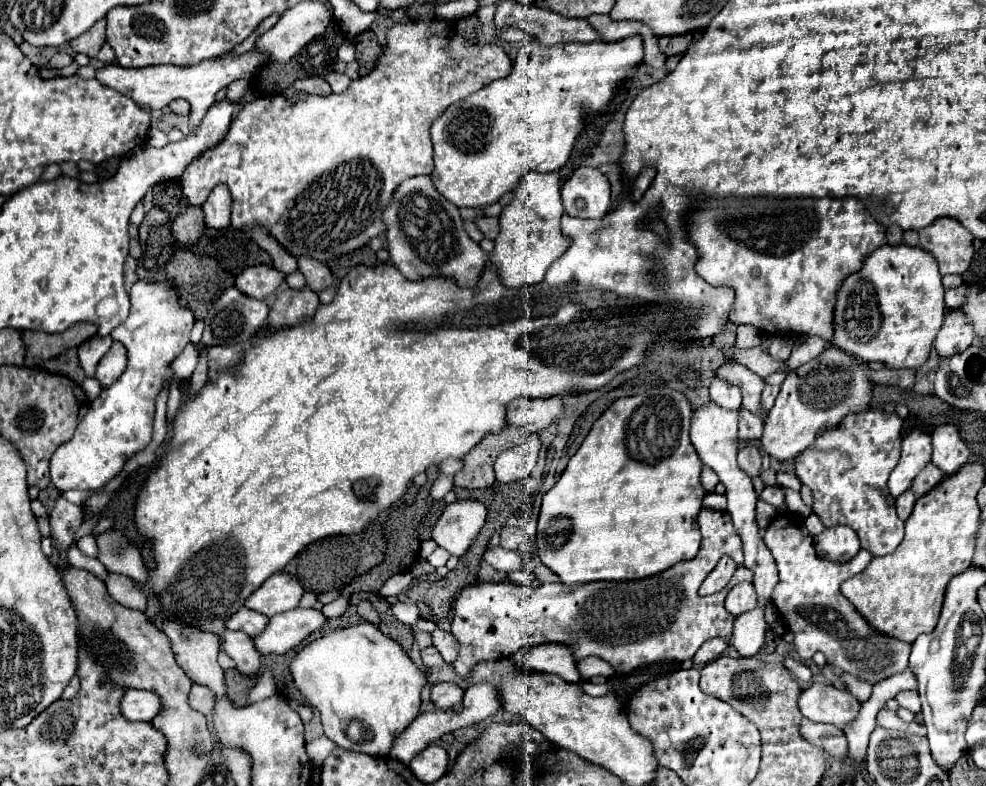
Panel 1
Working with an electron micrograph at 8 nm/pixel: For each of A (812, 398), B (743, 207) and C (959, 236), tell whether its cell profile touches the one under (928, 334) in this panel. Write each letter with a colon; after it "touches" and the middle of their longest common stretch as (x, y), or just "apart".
A: touches (848, 353)
B: touches (841, 283)
C: touches (933, 257)

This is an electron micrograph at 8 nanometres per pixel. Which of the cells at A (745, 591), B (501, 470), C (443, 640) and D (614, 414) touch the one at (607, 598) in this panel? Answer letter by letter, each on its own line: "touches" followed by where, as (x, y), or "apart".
A: touches (727, 594)
B: apart
C: touches (458, 644)
D: touches (648, 575)

